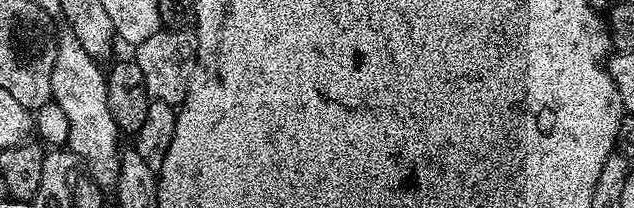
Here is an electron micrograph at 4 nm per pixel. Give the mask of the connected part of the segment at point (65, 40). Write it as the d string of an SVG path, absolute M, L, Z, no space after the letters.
M58 30L55 35L57 52L55 65L51 69L52 102L57 103L67 116L71 129L68 150L78 156L89 178L96 182L99 188L113 189L116 188L119 177L121 151L119 146L117 147L119 132L107 105L106 72L97 68L98 60L90 57L83 45L79 45L73 30L64 30Z

